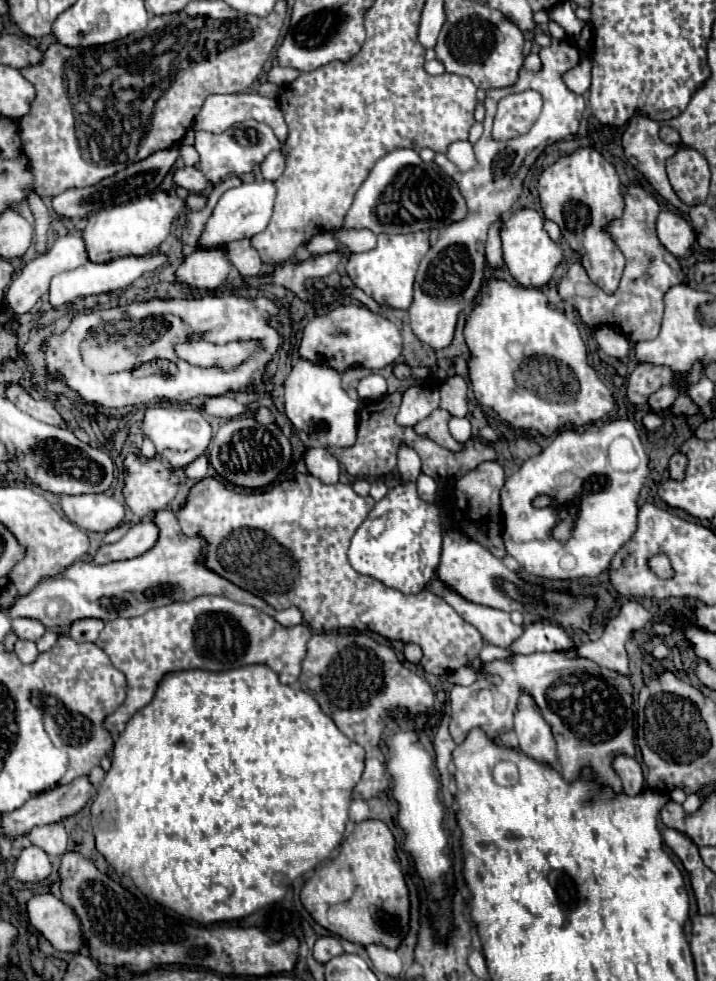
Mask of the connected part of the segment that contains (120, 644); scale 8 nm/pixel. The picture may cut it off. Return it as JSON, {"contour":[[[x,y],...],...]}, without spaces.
{"contour":[[[199,596],[199,598],[193,598],[191,602],[173,602],[171,606],[161,606],[155,610],[149,610],[147,614],[143,614],[139,618],[115,618],[105,624],[105,628],[101,630],[95,644],[101,650],[105,650],[107,656],[111,658],[113,666],[125,674],[127,698],[123,702],[125,710],[119,708],[111,716],[107,716],[105,728],[109,732],[113,732],[115,736],[119,732],[123,732],[127,722],[131,720],[131,716],[153,700],[159,682],[169,672],[191,670],[191,668],[233,670],[233,668],[241,668],[241,666],[249,666],[249,664],[265,664],[279,676],[279,680],[283,684],[295,684],[299,678],[299,672],[301,672],[301,660],[305,658],[305,648],[307,648],[309,638],[311,638],[311,630],[305,624],[285,628],[285,626],[277,624],[271,616],[259,612],[257,608],[233,602],[223,596]]]}

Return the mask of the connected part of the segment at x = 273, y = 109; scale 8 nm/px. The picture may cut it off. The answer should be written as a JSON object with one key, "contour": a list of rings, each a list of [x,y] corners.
{"contour":[[[249,92],[249,94],[211,94],[211,96],[207,96],[205,104],[201,106],[201,112],[197,114],[197,118],[195,118],[195,122],[193,122],[193,130],[195,130],[195,132],[197,132],[197,130],[205,130],[205,132],[221,134],[221,132],[227,130],[231,124],[249,120],[249,118],[271,126],[273,132],[275,132],[275,136],[277,136],[281,142],[287,138],[287,124],[285,124],[285,120],[283,120],[283,114],[281,114],[281,110],[279,110],[277,100],[259,96],[259,94],[255,94],[255,92]]]}

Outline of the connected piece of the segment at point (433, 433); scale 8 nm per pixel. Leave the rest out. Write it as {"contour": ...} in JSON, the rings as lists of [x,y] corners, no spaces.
{"contour":[[[437,408],[437,410],[433,410],[427,418],[419,420],[419,422],[413,426],[413,430],[415,430],[417,434],[421,434],[421,436],[431,438],[431,440],[437,442],[439,446],[445,446],[445,448],[449,448],[449,450],[461,450],[463,444],[459,444],[457,440],[453,440],[451,434],[449,434],[449,428],[447,428],[449,418],[451,418],[451,414],[449,414],[447,410]]]}

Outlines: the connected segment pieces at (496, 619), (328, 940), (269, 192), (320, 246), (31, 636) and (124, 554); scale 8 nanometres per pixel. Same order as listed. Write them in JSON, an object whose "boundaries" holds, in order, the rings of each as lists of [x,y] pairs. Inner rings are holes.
{"boundaries":[[[[437,574],[431,576],[431,582],[427,582],[425,586],[429,592],[441,596],[445,602],[449,602],[453,606],[453,610],[469,624],[473,624],[485,642],[507,648],[509,644],[513,644],[513,640],[517,640],[523,634],[521,626],[515,626],[509,618],[507,612],[503,610],[495,610],[495,608],[487,608],[481,604],[473,604],[469,600],[465,600],[463,596],[459,596],[453,588],[449,588],[447,584],[443,584],[439,580]]],[[[333,936],[317,938],[317,942],[315,942],[315,946],[313,946],[313,958],[315,958],[317,962],[325,964],[325,962],[329,962],[333,956],[339,956],[339,954],[343,954],[343,948],[341,948],[341,944],[339,944],[337,938],[333,938]]],[[[255,180],[251,184],[241,184],[237,188],[227,190],[219,198],[211,218],[207,220],[207,226],[203,228],[203,234],[199,238],[199,246],[203,246],[203,250],[211,250],[211,248],[225,246],[233,240],[243,240],[259,234],[261,230],[267,228],[271,220],[273,200],[275,200],[275,184],[265,180]]],[[[331,232],[315,234],[315,238],[311,238],[311,242],[307,242],[307,250],[309,250],[311,254],[333,252],[335,248],[339,248],[339,244],[337,244],[337,240],[331,236]]],[[[17,618],[17,620],[13,620],[13,632],[17,634],[19,640],[37,642],[45,634],[45,626],[41,622],[37,622],[37,620]]],[[[137,522],[119,542],[99,546],[93,562],[107,564],[115,560],[129,560],[129,558],[141,556],[153,548],[157,538],[159,538],[159,530],[153,522]]]]}

